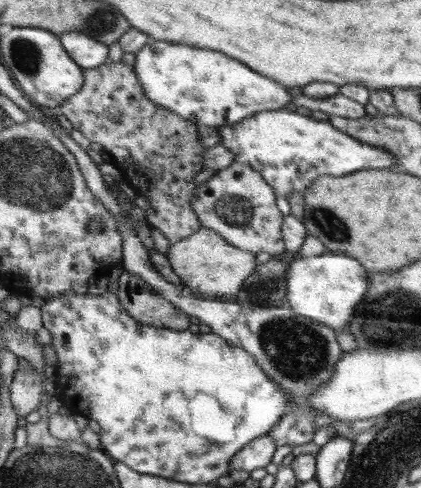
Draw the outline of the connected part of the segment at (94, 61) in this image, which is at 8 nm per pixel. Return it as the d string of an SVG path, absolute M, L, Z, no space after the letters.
M67 32L61 40L66 52L82 66L83 70L100 67L107 61L108 46L93 37L79 32Z

